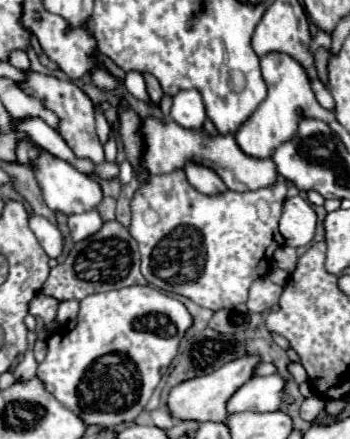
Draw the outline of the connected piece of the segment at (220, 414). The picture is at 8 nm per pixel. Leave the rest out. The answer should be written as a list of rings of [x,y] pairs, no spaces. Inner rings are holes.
[[[244,355],[240,359],[234,359],[232,363],[226,363],[224,367],[216,369],[214,373],[208,373],[208,375],[202,375],[202,377],[194,377],[194,379],[188,379],[188,381],[176,385],[170,391],[170,397],[168,397],[168,409],[170,409],[172,417],[176,417],[176,419],[194,419],[198,423],[204,423],[204,421],[226,421],[226,417],[228,417],[228,411],[226,411],[228,399],[248,379],[254,377],[254,371],[256,371],[258,363],[260,363],[258,355]]]

